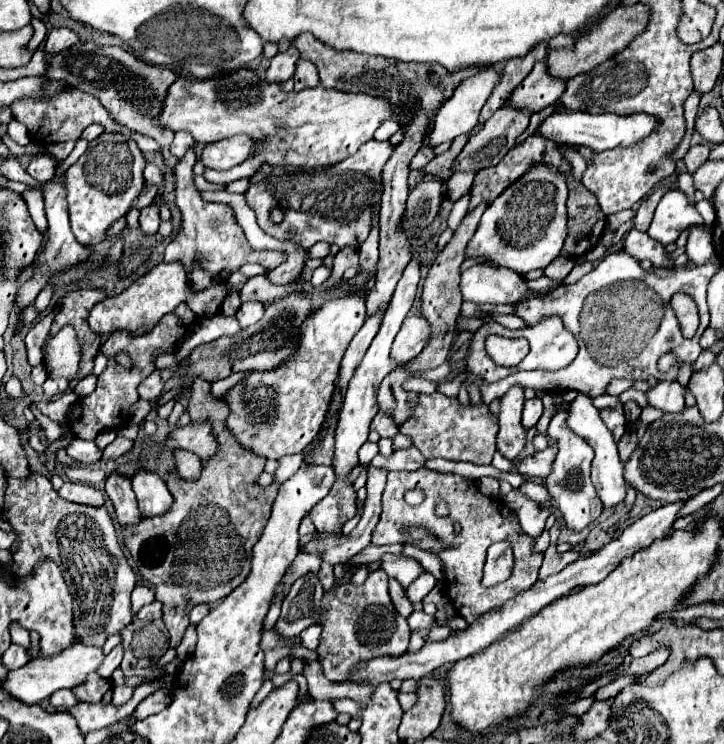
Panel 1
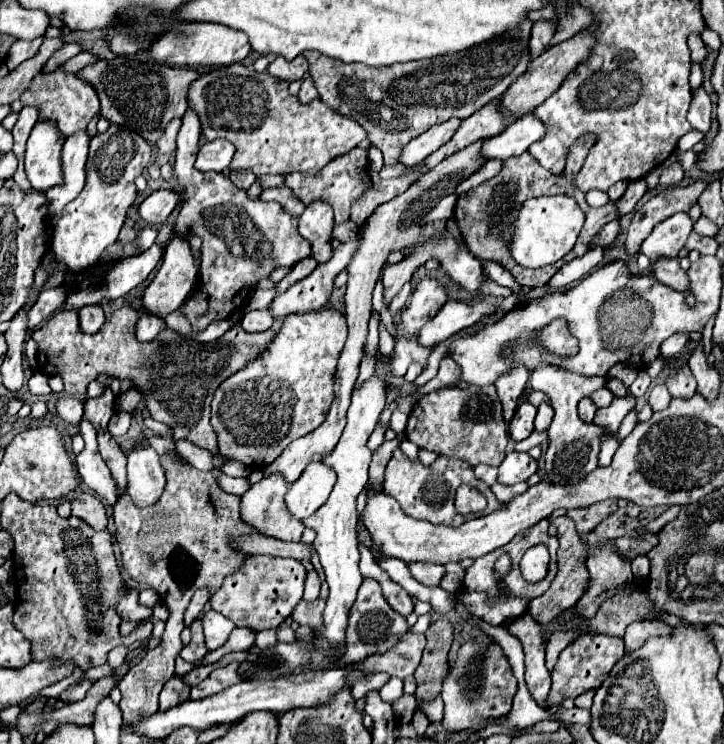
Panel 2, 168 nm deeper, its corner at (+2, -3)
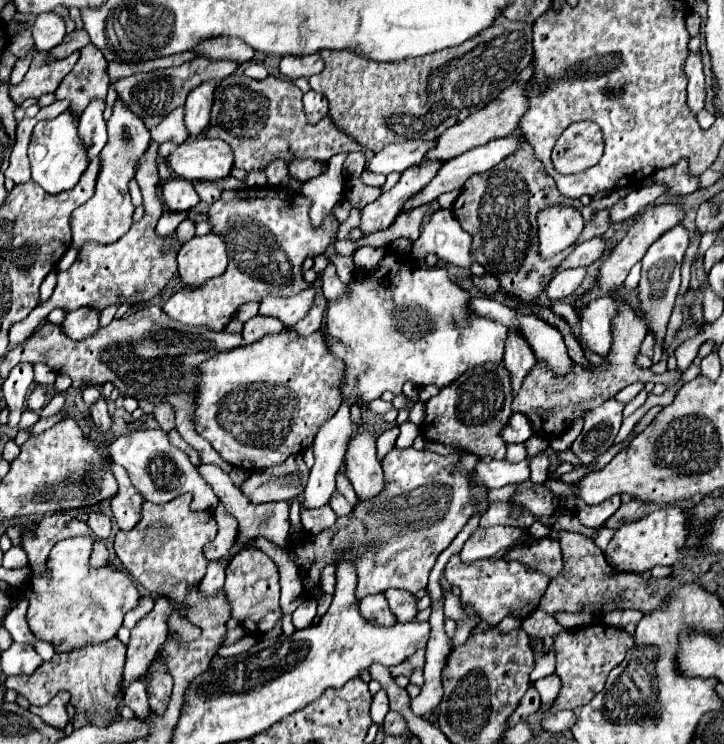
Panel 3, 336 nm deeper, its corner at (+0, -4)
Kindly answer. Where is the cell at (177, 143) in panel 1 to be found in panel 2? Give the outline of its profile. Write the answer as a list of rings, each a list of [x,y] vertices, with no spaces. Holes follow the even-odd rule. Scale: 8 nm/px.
[[[174,119],[168,127],[166,127],[166,133],[162,135],[162,139],[158,139],[158,151],[164,153],[164,155],[172,155],[176,151],[176,135],[178,135],[178,129],[180,129],[180,119]]]

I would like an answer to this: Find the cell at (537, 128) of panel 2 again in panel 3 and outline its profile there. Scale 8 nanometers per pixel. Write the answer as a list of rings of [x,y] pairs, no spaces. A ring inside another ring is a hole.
[[[512,134],[512,136],[506,136],[506,138],[492,140],[492,142],[484,144],[484,146],[478,146],[478,148],[474,148],[474,150],[466,152],[466,154],[460,154],[460,156],[456,156],[456,158],[452,158],[452,160],[444,162],[444,164],[440,166],[438,174],[436,174],[436,176],[434,176],[434,178],[432,178],[432,180],[430,180],[430,182],[420,190],[420,192],[416,192],[412,198],[408,198],[408,202],[404,202],[402,212],[410,212],[412,208],[418,208],[418,206],[422,206],[422,204],[428,204],[428,202],[436,200],[442,192],[460,190],[460,188],[464,186],[464,182],[466,182],[470,176],[490,170],[492,166],[496,166],[498,162],[502,162],[508,154],[512,154],[518,146],[520,146],[520,136],[518,136],[518,134]]]

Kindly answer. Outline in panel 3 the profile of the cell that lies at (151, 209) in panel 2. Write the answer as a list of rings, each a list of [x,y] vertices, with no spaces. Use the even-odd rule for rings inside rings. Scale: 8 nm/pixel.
[[[170,178],[168,182],[164,182],[162,192],[164,192],[168,210],[182,212],[182,210],[194,208],[200,202],[200,196],[196,194],[192,182],[186,178]]]

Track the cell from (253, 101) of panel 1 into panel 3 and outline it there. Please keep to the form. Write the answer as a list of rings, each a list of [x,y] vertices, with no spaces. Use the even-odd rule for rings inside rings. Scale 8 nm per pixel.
[[[238,70],[234,74],[230,74],[228,78],[224,78],[220,82],[220,86],[216,88],[214,106],[212,106],[212,120],[208,124],[206,138],[220,138],[220,140],[228,142],[232,152],[234,152],[236,168],[242,168],[246,172],[264,170],[270,162],[274,162],[278,158],[284,158],[286,162],[290,162],[292,158],[314,158],[314,160],[326,162],[334,154],[354,152],[354,150],[362,150],[366,154],[366,158],[372,156],[370,150],[366,150],[364,146],[356,146],[356,142],[350,136],[340,132],[328,116],[324,120],[320,120],[316,126],[310,126],[304,114],[302,97],[302,91],[296,86],[286,88],[286,80],[282,80],[282,78],[268,76],[264,80],[254,80],[254,78],[244,76]]]

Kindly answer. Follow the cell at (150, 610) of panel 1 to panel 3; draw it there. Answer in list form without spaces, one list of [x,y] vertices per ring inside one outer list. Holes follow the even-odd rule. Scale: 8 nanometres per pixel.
[[[78,536],[62,540],[52,548],[44,576],[32,576],[22,588],[8,592],[12,598],[8,610],[12,610],[20,600],[28,600],[26,620],[32,634],[38,640],[50,642],[56,654],[114,638],[122,626],[124,614],[140,600],[136,584],[124,570],[112,564],[92,568],[88,564],[90,554],[92,538]]]

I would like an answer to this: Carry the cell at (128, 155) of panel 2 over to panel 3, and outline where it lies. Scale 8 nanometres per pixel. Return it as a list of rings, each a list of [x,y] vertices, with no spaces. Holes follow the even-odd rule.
[[[118,98],[114,102],[114,112],[108,120],[108,144],[100,152],[102,170],[96,182],[96,194],[84,206],[72,212],[72,246],[80,248],[84,242],[90,242],[90,240],[100,242],[100,244],[110,244],[122,238],[130,230],[134,204],[130,200],[128,182],[134,178],[136,164],[146,152],[148,144],[150,144],[148,128]]]

